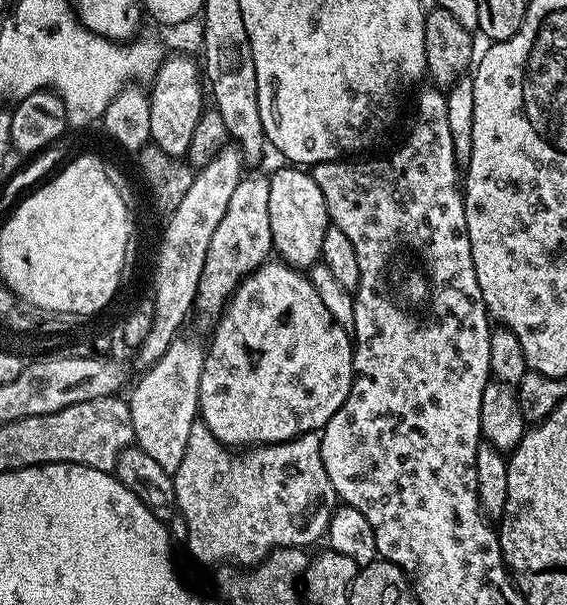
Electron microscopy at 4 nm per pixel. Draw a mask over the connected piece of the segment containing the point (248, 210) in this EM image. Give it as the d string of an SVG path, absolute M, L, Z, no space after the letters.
M246 174L239 181L231 201L227 204L226 215L215 233L211 245L207 248L206 261L203 262L202 276L199 277L195 311L198 315L220 316L225 310L233 291L256 267L262 267L273 251L271 237L271 217L267 213L267 193L269 175Z

